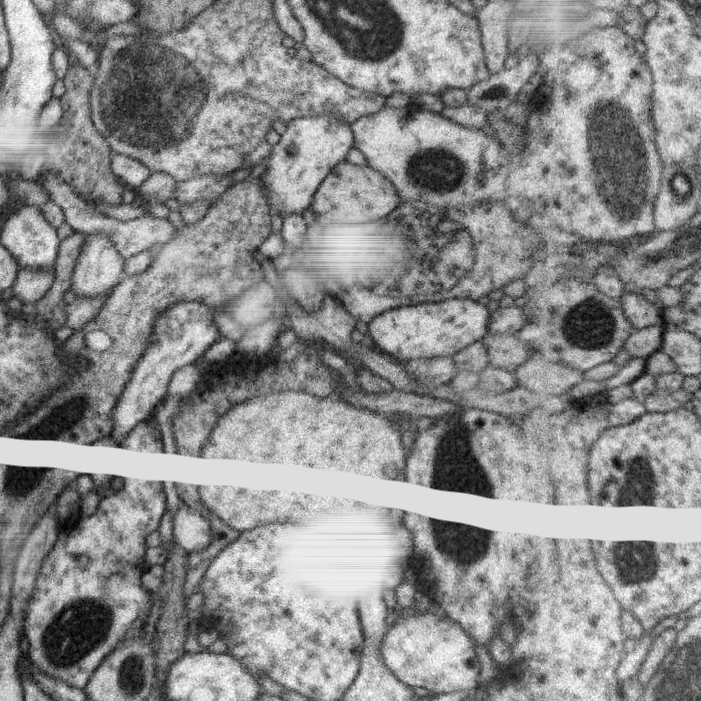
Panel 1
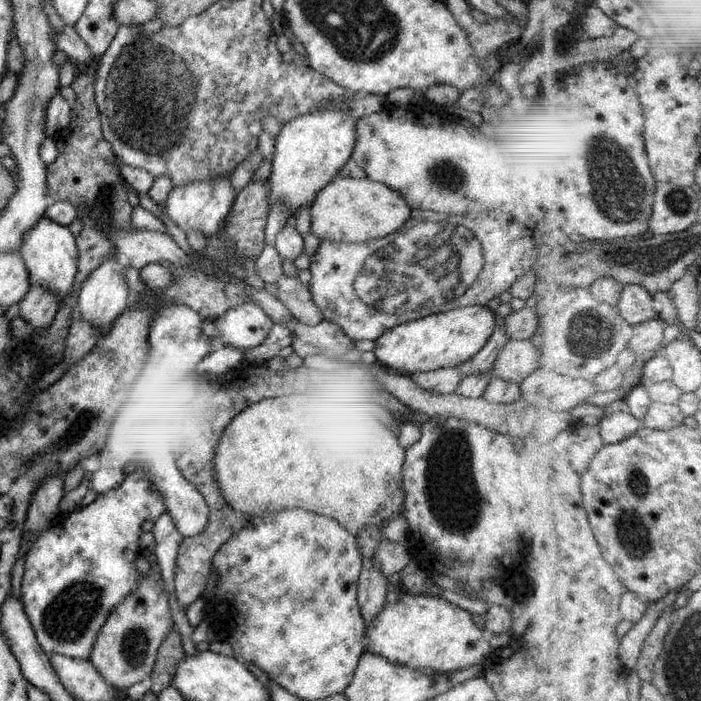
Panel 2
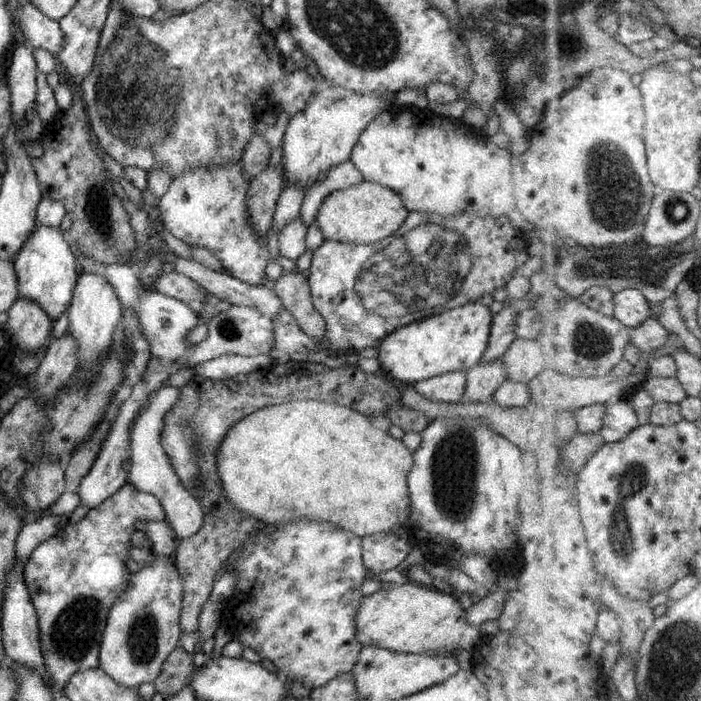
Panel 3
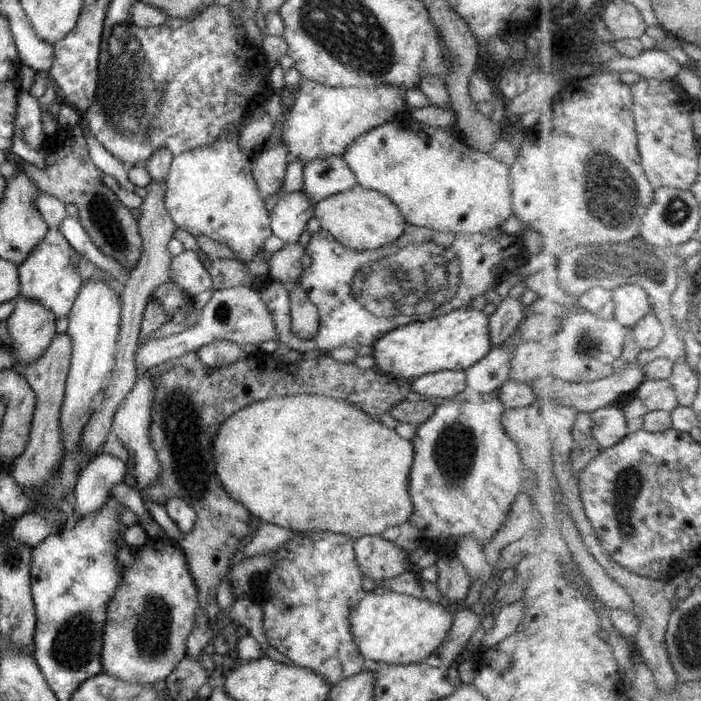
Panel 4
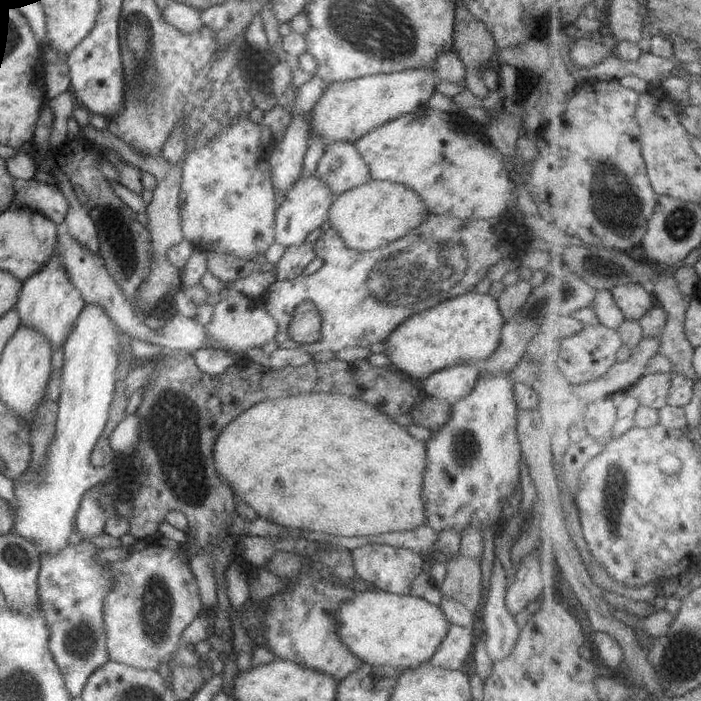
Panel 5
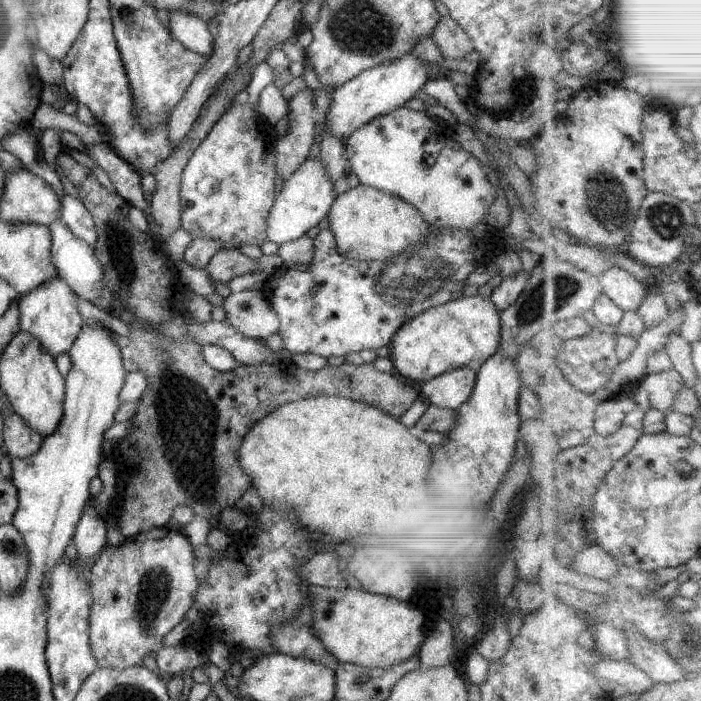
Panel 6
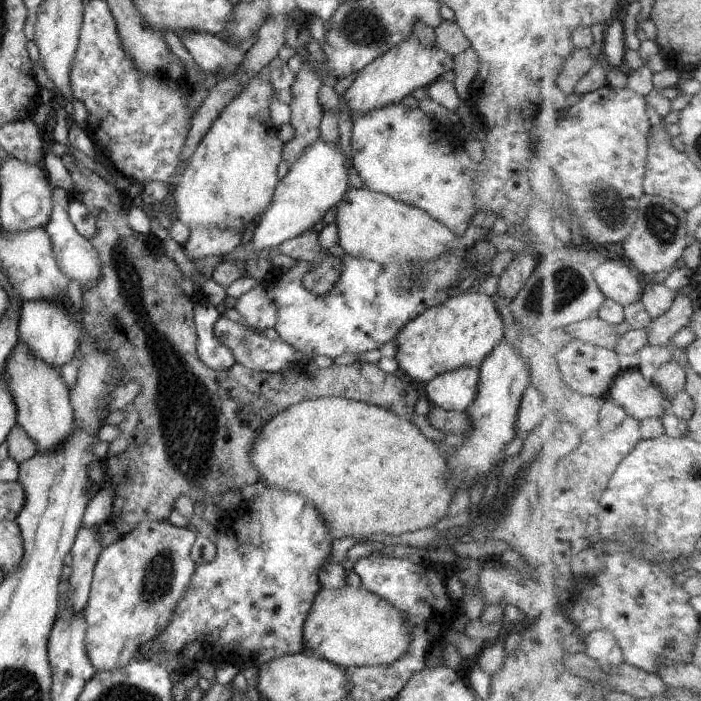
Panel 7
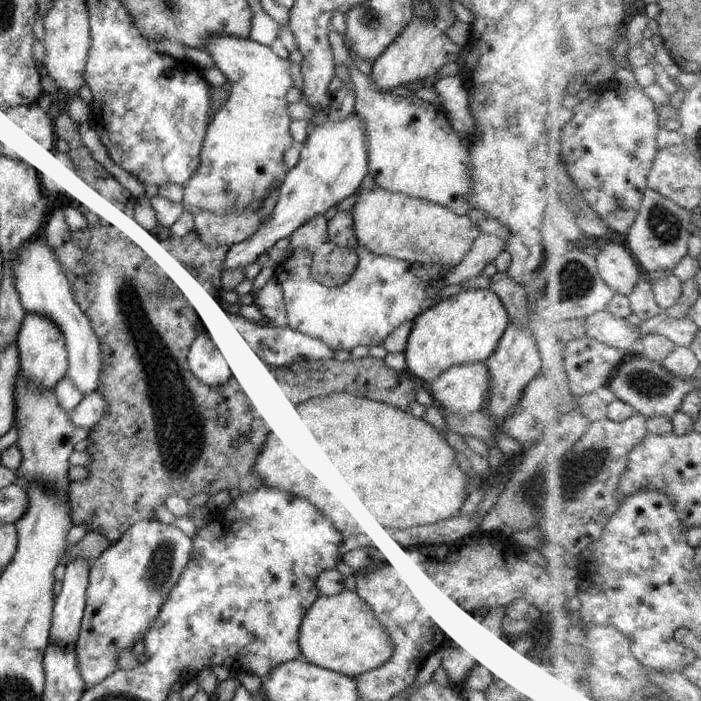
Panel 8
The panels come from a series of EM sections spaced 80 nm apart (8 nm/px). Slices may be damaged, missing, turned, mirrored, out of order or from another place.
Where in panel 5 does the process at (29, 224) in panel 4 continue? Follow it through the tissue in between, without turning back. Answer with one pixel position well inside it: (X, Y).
(18, 239)

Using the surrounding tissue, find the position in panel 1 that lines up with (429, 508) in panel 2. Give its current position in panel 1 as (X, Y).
(431, 525)

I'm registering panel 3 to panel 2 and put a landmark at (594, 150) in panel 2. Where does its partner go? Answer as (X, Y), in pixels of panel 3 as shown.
(595, 153)

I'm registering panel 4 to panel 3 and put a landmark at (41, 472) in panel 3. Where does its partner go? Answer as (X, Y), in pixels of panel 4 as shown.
(43, 462)

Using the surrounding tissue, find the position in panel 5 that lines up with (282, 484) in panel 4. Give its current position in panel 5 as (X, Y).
(277, 481)

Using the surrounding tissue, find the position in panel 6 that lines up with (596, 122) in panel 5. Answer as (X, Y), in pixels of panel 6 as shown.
(594, 122)

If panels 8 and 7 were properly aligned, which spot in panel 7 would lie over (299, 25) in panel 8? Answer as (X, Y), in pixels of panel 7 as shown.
(290, 34)

